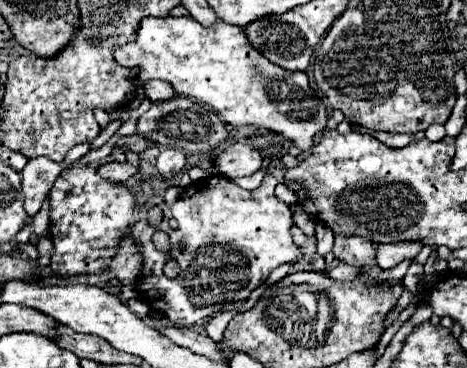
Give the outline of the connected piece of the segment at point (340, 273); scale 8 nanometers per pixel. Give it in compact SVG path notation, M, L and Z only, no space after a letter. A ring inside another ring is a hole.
M341 262L339 266L335 266L331 272L329 272L329 276L333 278L333 280L353 280L355 276L359 276L359 272L361 272L361 268L357 268L357 266L349 266L349 264L345 264L345 262Z

